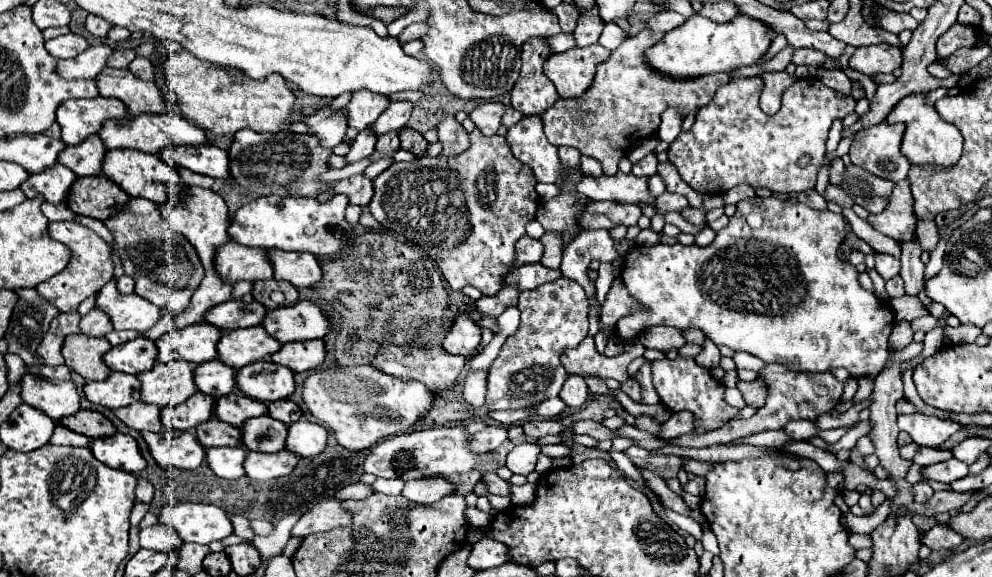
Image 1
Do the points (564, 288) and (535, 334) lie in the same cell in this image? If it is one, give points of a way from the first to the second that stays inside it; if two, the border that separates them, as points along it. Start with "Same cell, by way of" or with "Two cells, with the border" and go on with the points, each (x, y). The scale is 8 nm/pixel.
Same cell, by way of (558, 315)

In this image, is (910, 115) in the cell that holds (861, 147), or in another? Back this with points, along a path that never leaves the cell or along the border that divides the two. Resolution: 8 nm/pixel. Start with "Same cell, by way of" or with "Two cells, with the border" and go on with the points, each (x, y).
Two cells, with the border (885, 121), (890, 124), (906, 124), (901, 151), (912, 166)

